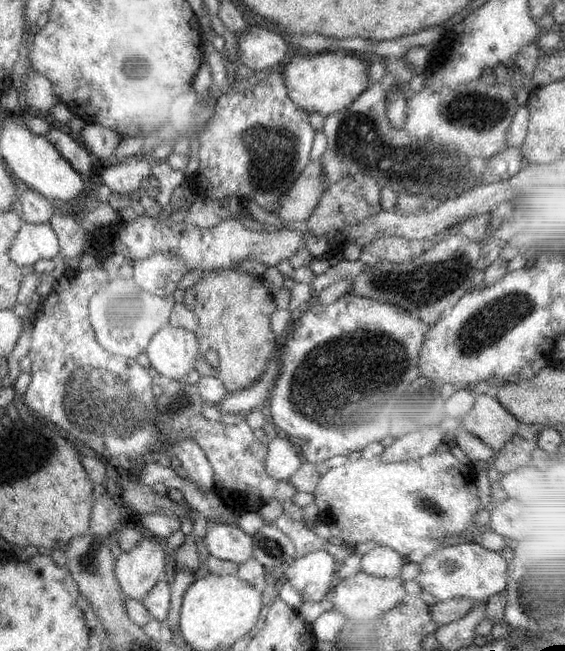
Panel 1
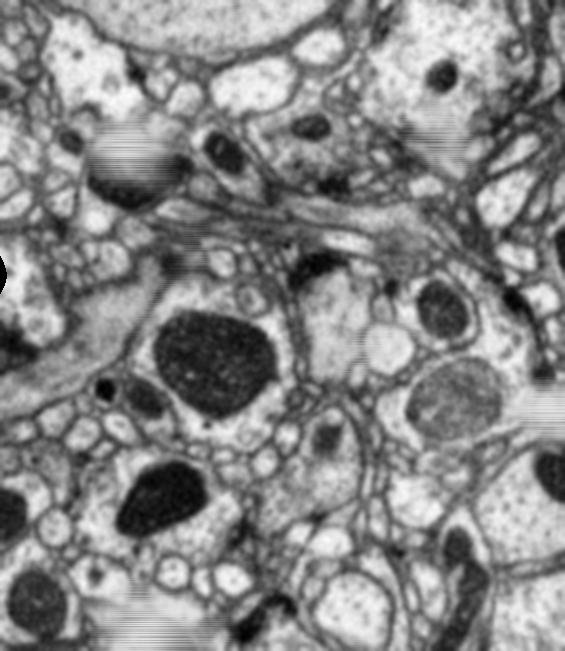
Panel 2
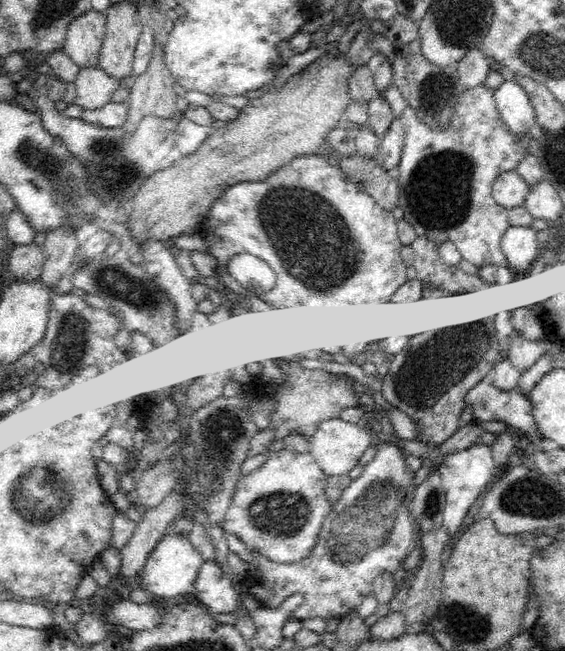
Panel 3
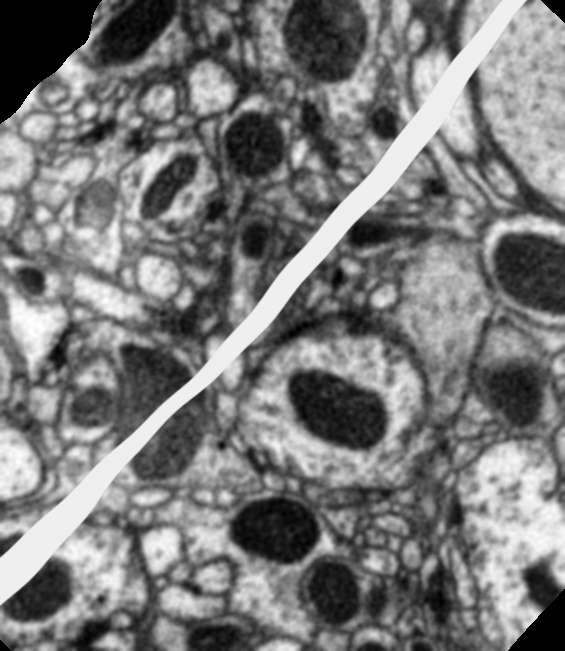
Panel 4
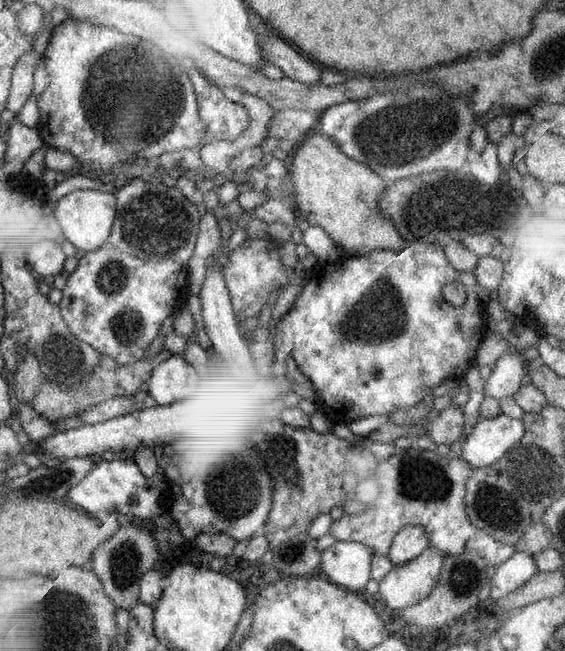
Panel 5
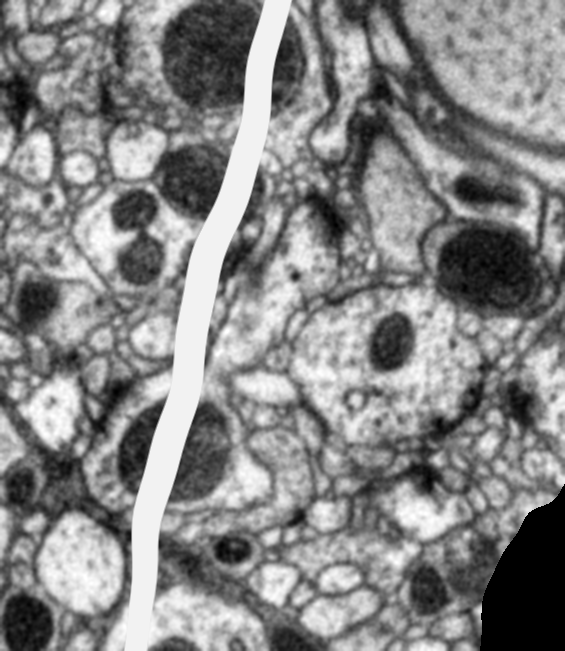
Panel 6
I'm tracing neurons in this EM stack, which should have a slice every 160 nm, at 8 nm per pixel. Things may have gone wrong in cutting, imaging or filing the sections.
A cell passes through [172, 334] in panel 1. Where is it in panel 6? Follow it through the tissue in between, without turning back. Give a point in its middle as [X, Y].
[156, 337]

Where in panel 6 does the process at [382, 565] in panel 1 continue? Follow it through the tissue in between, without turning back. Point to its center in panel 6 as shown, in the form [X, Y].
[342, 578]

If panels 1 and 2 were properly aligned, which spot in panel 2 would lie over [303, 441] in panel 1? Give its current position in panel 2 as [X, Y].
[265, 434]

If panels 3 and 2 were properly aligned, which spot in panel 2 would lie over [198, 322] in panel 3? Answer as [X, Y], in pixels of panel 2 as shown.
[302, 245]

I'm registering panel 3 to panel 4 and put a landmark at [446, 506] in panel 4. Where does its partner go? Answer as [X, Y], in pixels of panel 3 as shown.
[280, 90]

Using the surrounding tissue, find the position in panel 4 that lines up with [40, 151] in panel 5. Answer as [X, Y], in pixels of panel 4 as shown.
[226, 12]

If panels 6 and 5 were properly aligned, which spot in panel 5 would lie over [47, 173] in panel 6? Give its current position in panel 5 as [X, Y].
[26, 272]

